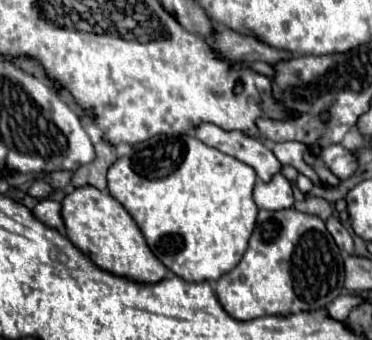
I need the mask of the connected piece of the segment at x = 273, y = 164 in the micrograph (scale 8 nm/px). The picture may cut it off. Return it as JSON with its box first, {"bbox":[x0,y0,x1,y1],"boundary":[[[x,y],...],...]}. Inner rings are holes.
{"bbox":[193,122,281,182],"boundary":[[[203,122],[201,126],[193,128],[193,134],[207,146],[213,146],[249,164],[263,182],[271,180],[271,176],[281,170],[281,162],[275,158],[275,154],[257,138],[241,134],[241,130],[221,130],[215,124]]]}

